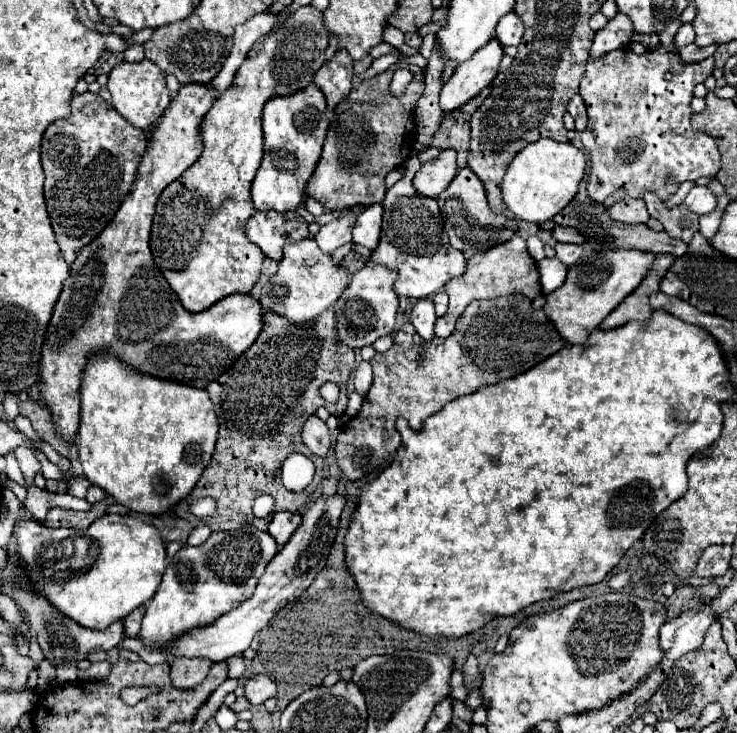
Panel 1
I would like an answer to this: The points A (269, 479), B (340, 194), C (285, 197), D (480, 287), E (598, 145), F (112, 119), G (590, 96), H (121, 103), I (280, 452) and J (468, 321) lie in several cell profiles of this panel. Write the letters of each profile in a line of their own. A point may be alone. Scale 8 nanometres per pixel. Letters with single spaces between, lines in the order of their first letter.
A I
B
C
D
E G
F
H
J

